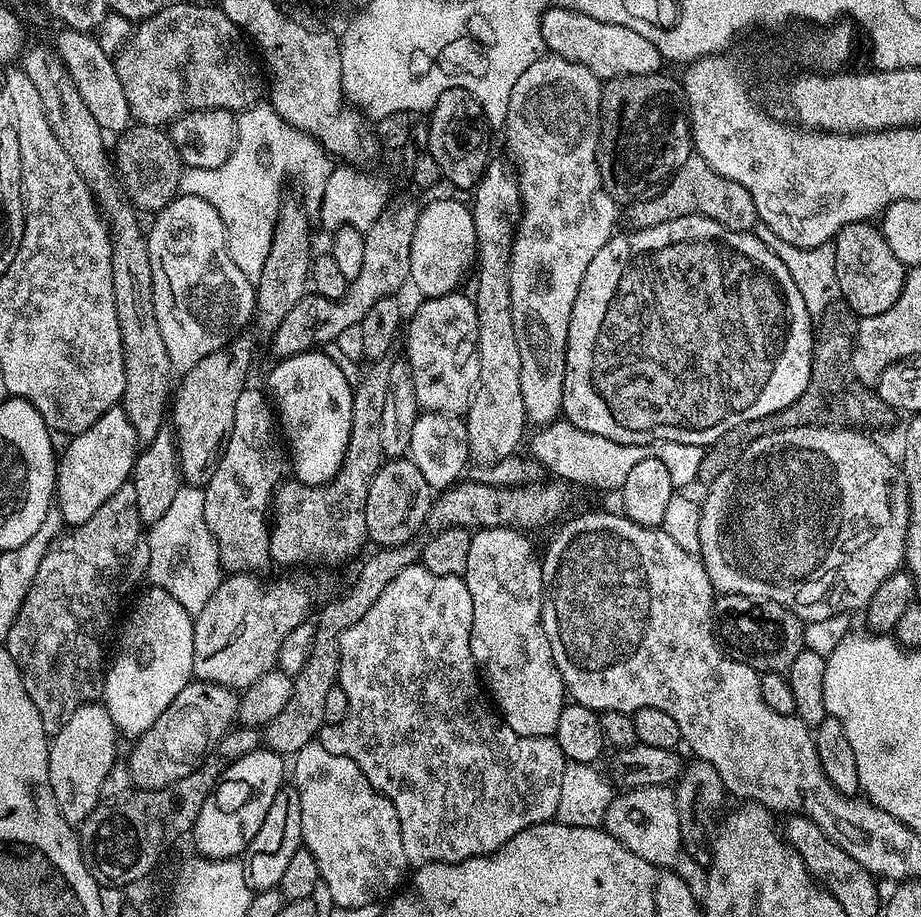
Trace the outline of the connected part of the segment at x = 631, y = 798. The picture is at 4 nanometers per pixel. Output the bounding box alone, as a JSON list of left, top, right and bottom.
[602,786,682,869]

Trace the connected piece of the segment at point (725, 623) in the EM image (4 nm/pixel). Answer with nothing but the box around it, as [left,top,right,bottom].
[712,595,806,674]

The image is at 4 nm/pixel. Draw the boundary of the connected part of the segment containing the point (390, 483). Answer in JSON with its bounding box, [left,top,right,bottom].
[366,458,434,548]

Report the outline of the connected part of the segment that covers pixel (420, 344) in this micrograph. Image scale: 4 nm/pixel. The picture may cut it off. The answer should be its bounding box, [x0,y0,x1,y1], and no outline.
[406,290,479,416]

